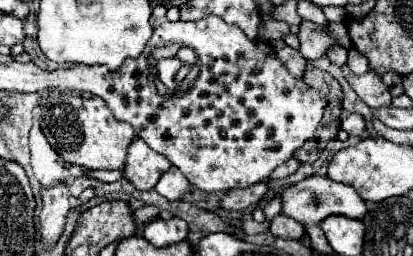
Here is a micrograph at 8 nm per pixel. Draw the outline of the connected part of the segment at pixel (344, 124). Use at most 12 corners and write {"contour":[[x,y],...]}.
{"contour":[[347,115],[341,129],[349,135],[361,135],[365,121],[359,115]]}

